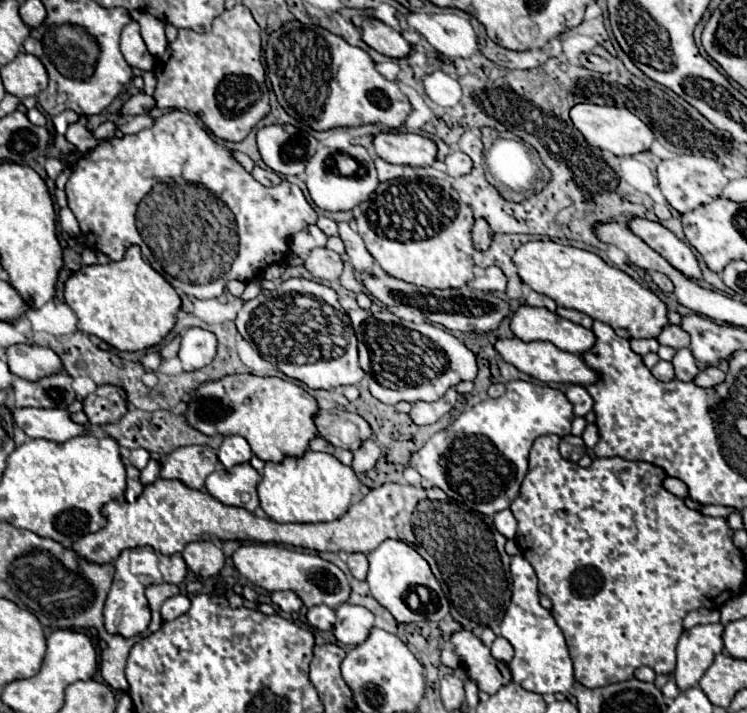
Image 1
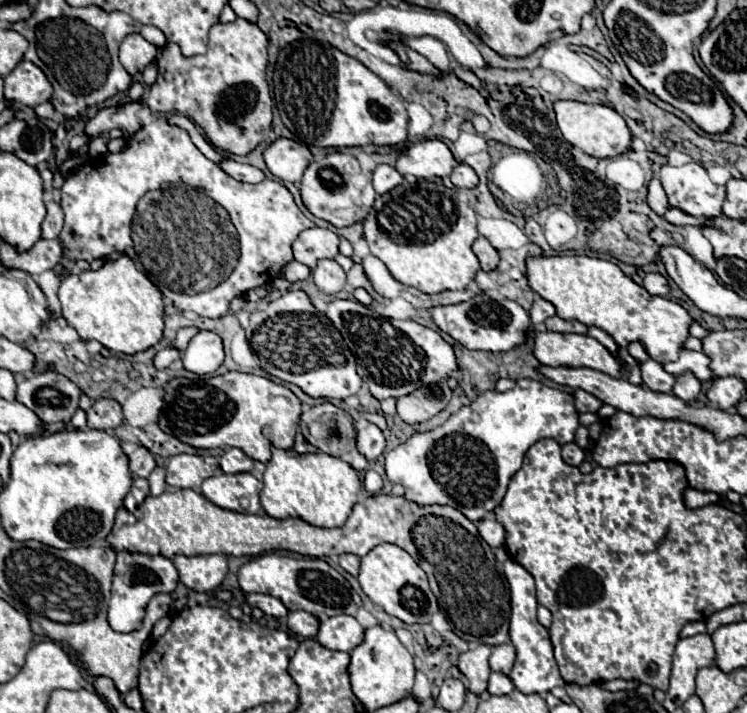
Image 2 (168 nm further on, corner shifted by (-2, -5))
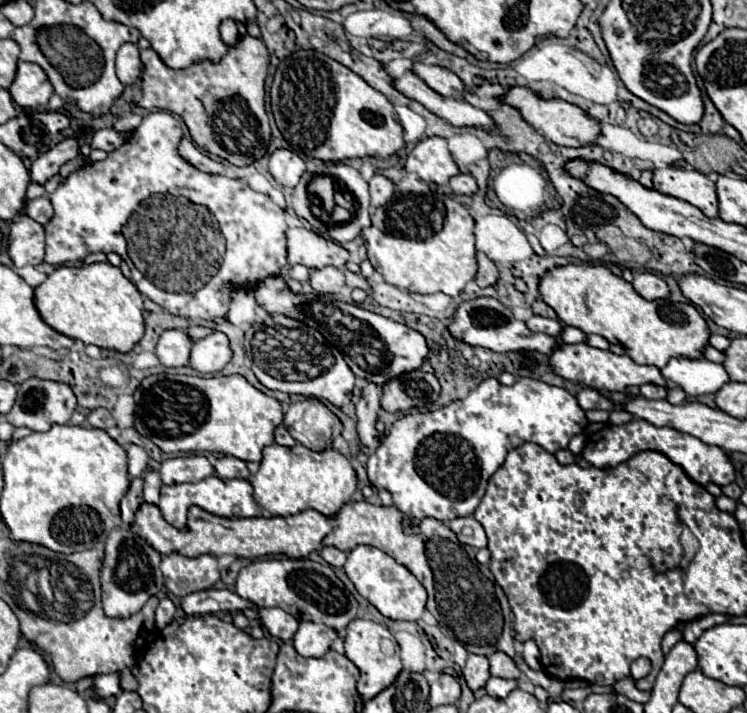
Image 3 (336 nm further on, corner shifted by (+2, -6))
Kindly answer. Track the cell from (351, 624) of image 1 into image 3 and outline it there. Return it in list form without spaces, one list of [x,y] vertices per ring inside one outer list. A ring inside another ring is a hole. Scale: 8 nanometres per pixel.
[[[301,622],[299,630],[293,638],[293,646],[301,656],[321,658],[331,650],[331,644],[339,638],[339,634],[323,624]]]

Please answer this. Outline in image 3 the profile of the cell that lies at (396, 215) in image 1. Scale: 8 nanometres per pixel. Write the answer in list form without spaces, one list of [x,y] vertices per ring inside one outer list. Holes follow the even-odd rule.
[[[395,192],[387,204],[375,208],[371,216],[371,226],[363,230],[363,238],[367,242],[367,258],[377,272],[385,276],[385,280],[399,290],[419,292],[419,294],[449,294],[459,296],[469,280],[477,274],[475,260],[475,236],[473,236],[473,218],[469,210],[459,204],[453,196],[441,194],[403,194]]]

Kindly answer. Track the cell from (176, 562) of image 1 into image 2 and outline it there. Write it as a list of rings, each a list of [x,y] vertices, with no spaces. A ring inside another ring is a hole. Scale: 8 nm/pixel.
[[[117,553],[115,575],[113,575],[113,589],[111,589],[111,603],[109,603],[109,625],[115,631],[129,633],[141,627],[141,619],[149,599],[157,593],[173,593],[179,583],[177,569],[173,563],[163,555],[141,555],[129,553],[133,557],[133,565],[125,565],[125,553]]]

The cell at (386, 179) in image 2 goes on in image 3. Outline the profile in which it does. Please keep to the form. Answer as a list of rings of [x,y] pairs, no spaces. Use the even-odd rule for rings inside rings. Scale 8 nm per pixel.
[[[375,174],[371,180],[369,180],[369,194],[371,194],[371,204],[373,206],[381,206],[385,204],[395,192],[395,184],[385,178],[383,174]]]

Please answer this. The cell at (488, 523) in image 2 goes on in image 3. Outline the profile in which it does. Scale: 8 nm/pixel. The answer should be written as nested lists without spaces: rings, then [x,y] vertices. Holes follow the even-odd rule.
[[[473,516],[455,518],[455,520],[451,520],[449,526],[451,526],[451,530],[455,530],[461,544],[469,544],[469,546],[475,546],[475,548],[487,548],[485,530]]]

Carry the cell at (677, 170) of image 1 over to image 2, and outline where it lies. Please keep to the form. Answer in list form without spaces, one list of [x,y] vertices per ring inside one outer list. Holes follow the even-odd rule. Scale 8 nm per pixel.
[[[689,163],[681,167],[663,165],[659,171],[659,181],[667,193],[669,205],[683,209],[695,217],[721,217],[725,187],[715,185],[707,171],[699,163]]]

